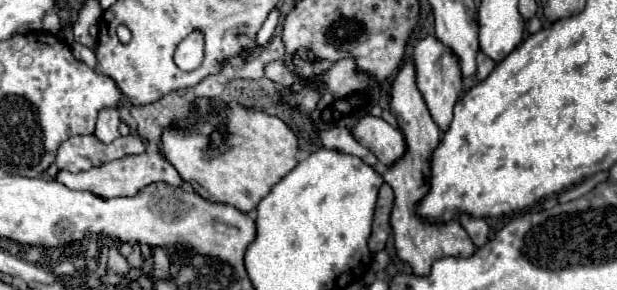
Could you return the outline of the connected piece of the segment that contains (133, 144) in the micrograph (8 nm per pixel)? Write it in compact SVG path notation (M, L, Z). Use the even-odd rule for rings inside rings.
M93 134L91 136L71 136L65 140L59 150L55 164L59 170L79 172L89 170L93 166L99 166L103 162L111 162L129 154L141 154L145 152L145 142L139 136L119 136L111 144L103 144Z

